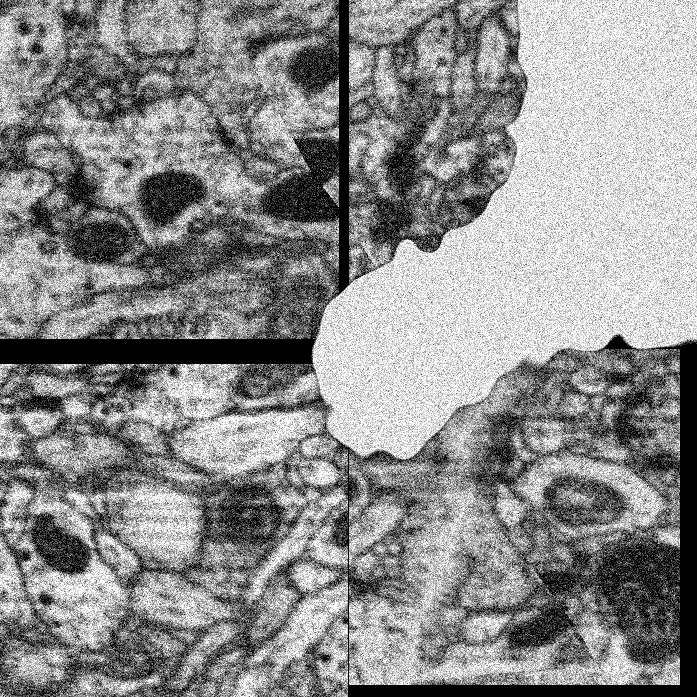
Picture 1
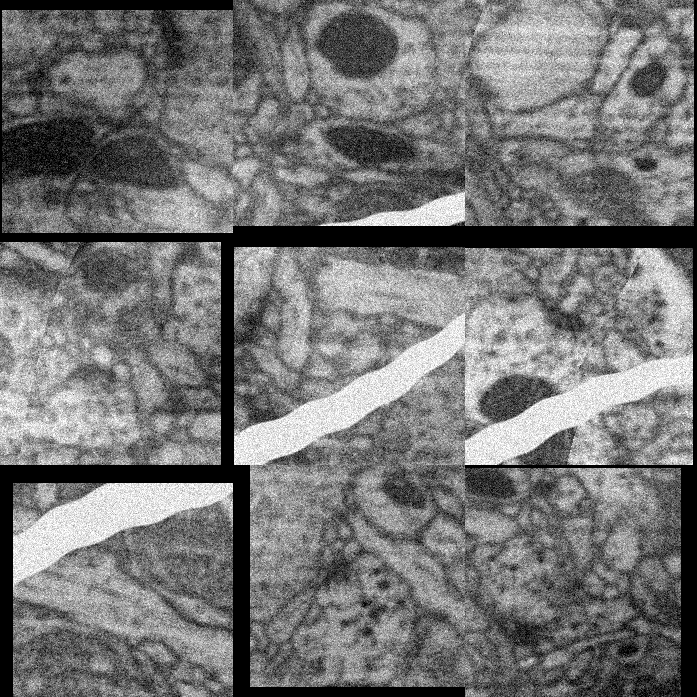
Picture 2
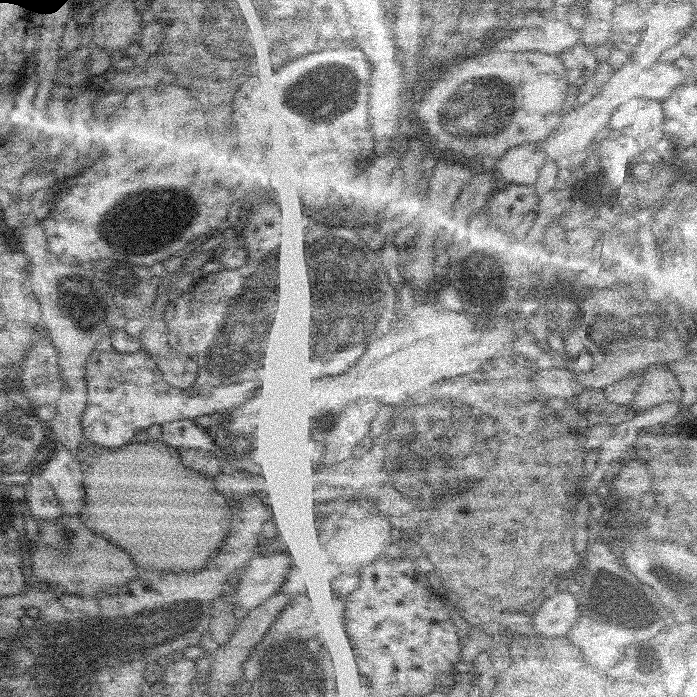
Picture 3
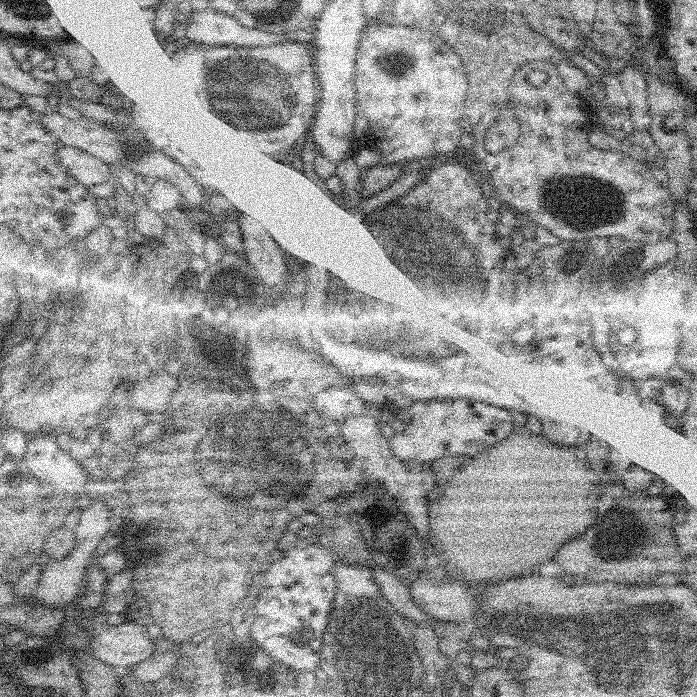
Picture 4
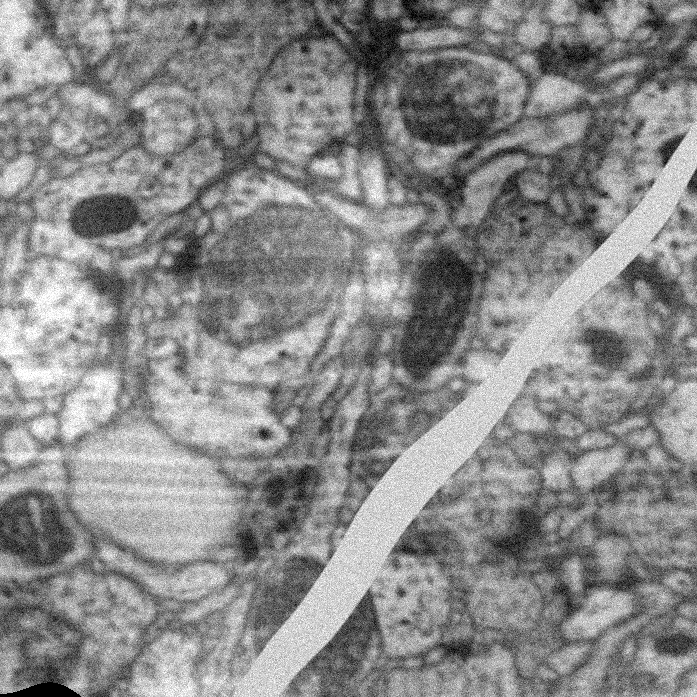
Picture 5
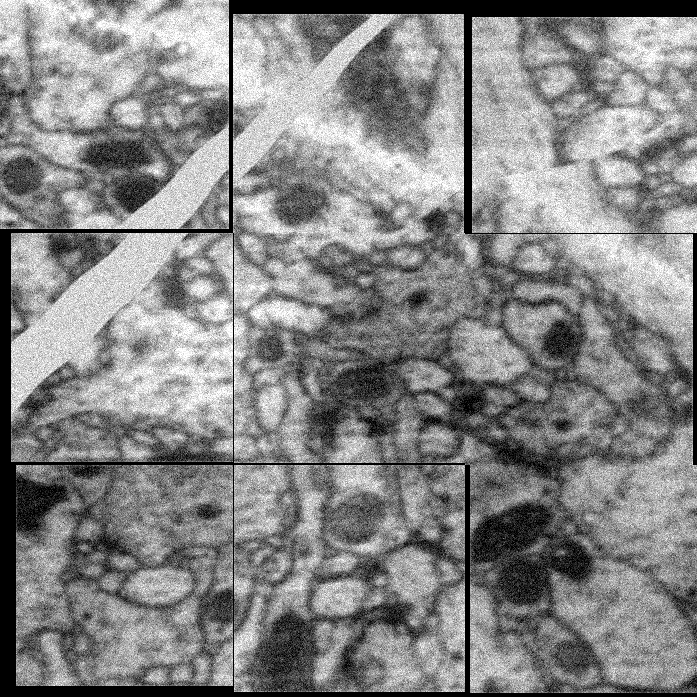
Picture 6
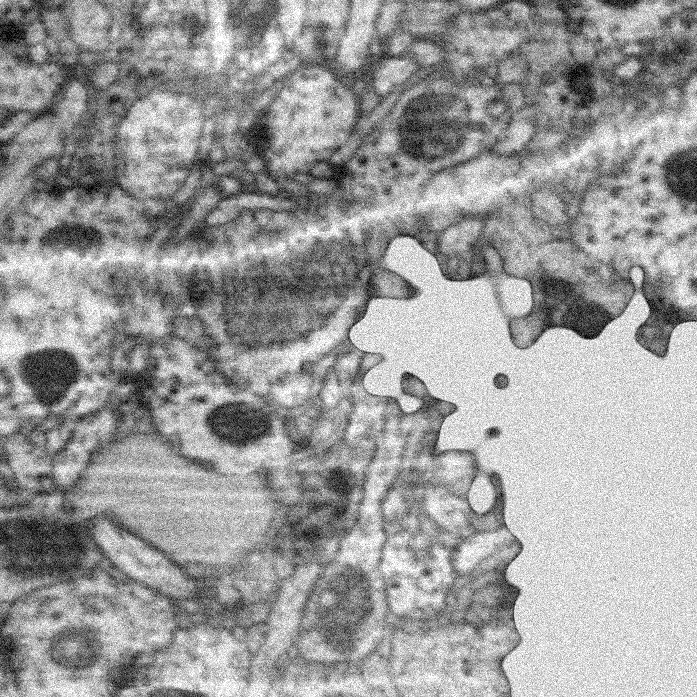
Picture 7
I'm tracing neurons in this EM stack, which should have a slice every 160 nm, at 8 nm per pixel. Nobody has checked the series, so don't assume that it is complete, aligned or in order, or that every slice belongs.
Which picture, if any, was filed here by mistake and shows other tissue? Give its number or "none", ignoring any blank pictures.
6

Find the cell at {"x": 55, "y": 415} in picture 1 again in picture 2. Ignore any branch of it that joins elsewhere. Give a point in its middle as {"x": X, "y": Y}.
{"x": 214, "y": 426}

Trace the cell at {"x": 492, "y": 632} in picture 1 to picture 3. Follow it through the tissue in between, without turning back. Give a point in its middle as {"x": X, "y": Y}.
{"x": 558, "y": 617}

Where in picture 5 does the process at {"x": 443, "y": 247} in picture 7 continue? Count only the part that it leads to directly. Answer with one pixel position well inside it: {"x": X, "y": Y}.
{"x": 478, "y": 191}

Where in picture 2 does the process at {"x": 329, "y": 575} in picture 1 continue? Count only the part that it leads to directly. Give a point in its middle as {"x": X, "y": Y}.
{"x": 447, "y": 540}

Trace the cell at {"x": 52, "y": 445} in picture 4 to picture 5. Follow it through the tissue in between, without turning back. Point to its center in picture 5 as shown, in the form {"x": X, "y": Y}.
{"x": 590, "y": 470}

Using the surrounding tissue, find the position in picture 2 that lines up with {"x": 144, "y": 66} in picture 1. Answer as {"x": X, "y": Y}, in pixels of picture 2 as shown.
{"x": 547, "y": 272}

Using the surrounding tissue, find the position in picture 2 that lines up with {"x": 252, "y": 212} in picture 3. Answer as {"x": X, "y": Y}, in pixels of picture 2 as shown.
{"x": 443, "y": 156}

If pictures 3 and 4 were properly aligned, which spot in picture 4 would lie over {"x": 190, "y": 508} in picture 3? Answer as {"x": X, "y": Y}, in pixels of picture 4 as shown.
{"x": 478, "y": 500}

